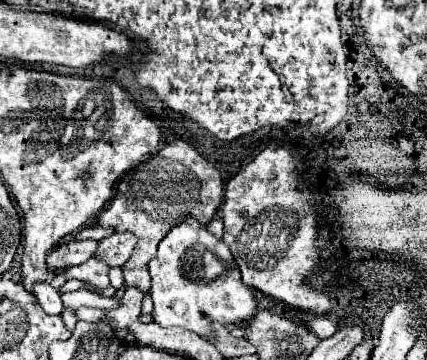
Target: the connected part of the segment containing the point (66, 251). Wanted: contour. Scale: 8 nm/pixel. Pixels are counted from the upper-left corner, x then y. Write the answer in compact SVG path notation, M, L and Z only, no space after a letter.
M93 239L69 241L69 243L53 249L47 255L47 265L49 265L49 269L59 269L59 267L65 267L65 265L81 265L95 255L97 245L99 243L93 241Z

